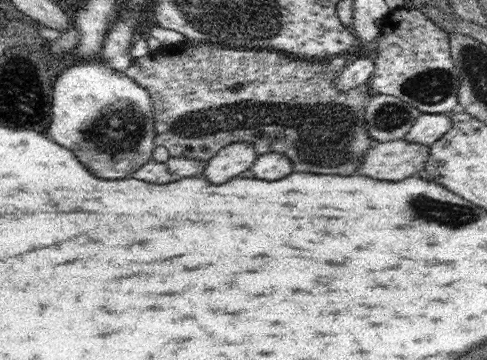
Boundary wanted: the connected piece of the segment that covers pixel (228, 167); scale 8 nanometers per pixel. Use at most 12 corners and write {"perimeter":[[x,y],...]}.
{"perimeter":[[233,142],[208,160],[204,176],[224,184],[258,158],[252,143]]}

